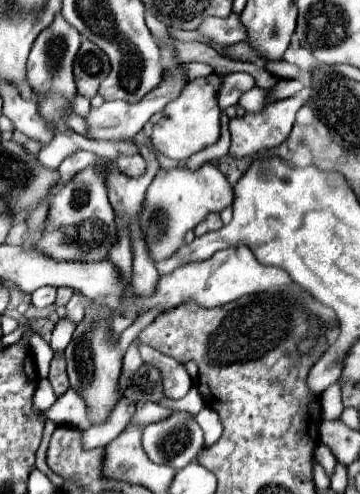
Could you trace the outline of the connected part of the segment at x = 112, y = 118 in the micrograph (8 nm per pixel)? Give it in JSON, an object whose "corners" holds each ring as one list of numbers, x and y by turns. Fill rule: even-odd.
{"corners":[[169,68,169,72,173,72,173,78,163,78,161,86,157,86,157,90,151,90,137,104,129,104,129,102,117,100,117,102,103,102,99,108,91,108,87,118,85,118,89,140,111,140,111,142,133,140,133,136,149,122,149,118,155,112,161,112,173,98,177,98,177,94,181,94,183,86,187,84,187,76,185,76,183,68]]}

